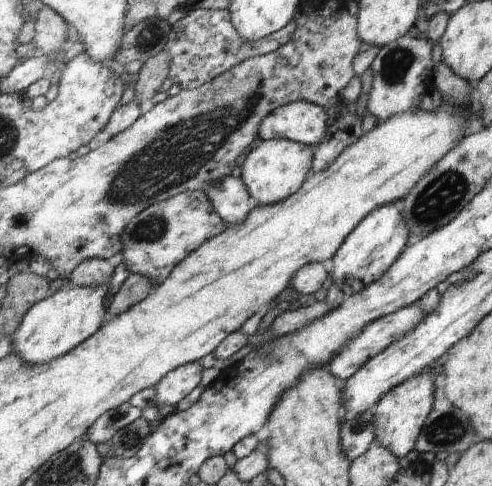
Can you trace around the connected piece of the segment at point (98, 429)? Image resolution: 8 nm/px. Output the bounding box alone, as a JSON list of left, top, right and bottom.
[86,402,143,444]

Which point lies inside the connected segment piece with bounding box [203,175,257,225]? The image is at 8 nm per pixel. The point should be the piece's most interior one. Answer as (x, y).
(229, 198)

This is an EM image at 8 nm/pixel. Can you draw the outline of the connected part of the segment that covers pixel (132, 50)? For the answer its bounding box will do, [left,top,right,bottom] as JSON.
[114,17,172,64]

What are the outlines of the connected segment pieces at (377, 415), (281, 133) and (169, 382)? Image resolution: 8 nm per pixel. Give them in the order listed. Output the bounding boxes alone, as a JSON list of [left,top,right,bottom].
[[373,370,434,458],[259,101,326,147],[155,362,203,405]]

